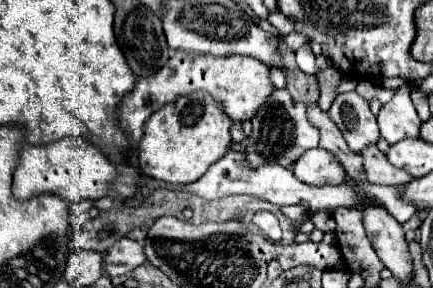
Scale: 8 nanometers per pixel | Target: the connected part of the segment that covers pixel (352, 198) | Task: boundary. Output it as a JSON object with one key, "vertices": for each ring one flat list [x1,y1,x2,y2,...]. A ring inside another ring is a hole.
{"vertices":[[228,152,220,162,216,162,198,182,190,184,190,186,176,186,176,190,184,190,190,194,196,194,200,198,206,200,218,200,230,194,252,194,258,196,262,200,268,200,272,204,278,206,288,206,288,204,300,204,312,210,336,210,336,208,360,208,366,204,376,204,386,208,386,212,390,212,400,224,408,222,414,214,416,214,416,206,410,206,410,202,402,202,402,190,406,184,398,184,398,186,378,186,372,184,368,180,362,182,346,182,342,186,310,186,306,182,300,182,292,170,282,168,282,166,258,166,252,168,242,152]]}

